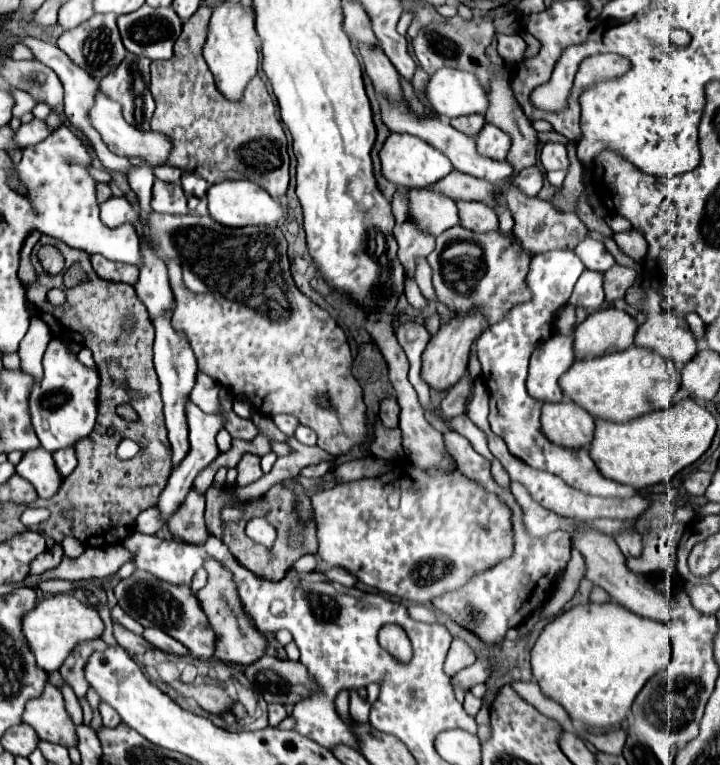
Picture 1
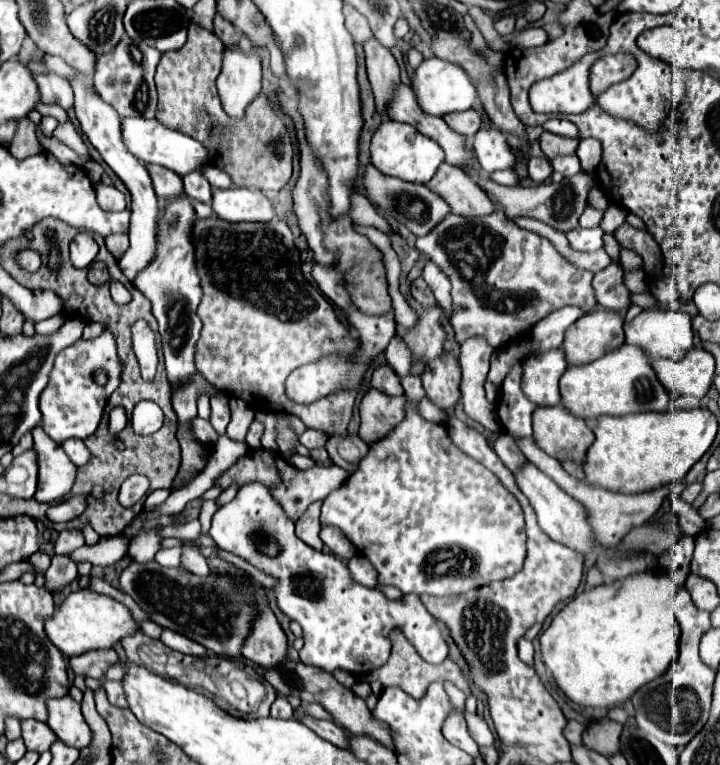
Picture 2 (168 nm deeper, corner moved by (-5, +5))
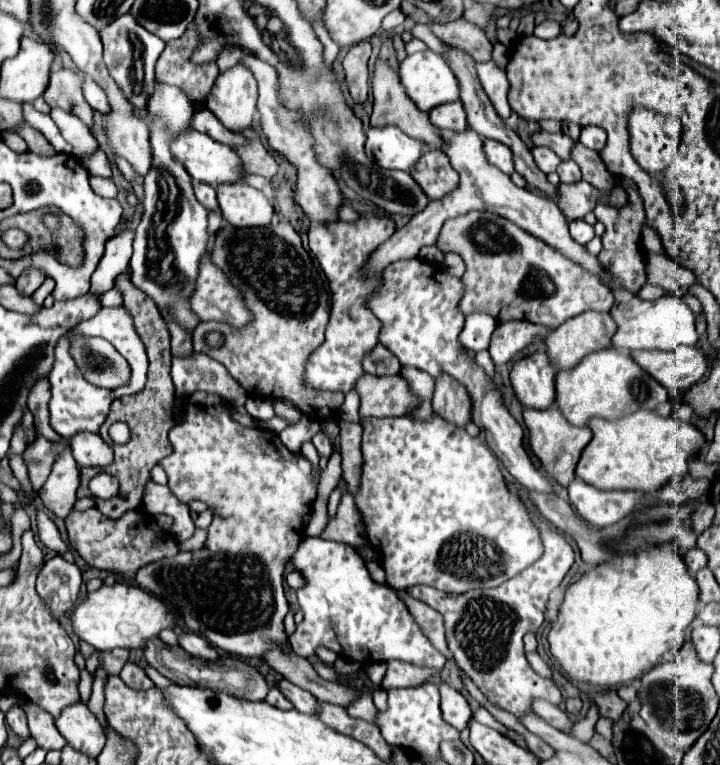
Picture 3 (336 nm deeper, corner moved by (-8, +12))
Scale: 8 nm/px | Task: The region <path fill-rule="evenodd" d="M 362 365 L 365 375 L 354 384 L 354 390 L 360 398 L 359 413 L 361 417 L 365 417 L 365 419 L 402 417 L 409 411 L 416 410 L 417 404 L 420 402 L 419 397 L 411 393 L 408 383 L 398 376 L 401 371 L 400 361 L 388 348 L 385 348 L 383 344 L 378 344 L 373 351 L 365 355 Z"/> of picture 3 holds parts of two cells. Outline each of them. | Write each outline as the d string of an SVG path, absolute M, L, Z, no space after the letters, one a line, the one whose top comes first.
M378 344L373 351L365 355L362 365L365 374L373 376L393 377L401 371L400 361L383 344Z
M365 374L354 384L360 398L359 413L365 419L402 417L416 410L419 397L411 393L401 376L381 377Z

